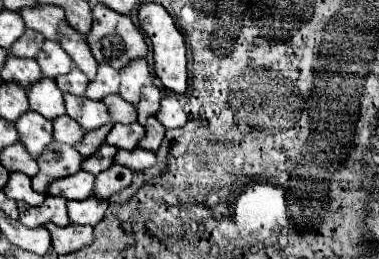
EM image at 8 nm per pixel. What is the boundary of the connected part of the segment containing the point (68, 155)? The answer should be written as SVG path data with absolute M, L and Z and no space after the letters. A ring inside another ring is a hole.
M52 140L36 160L40 168L38 174L32 178L32 188L36 192L46 192L46 186L52 180L78 172L82 164L82 156L76 152L74 146L60 144L56 140Z

